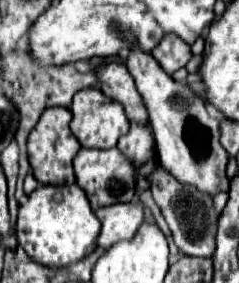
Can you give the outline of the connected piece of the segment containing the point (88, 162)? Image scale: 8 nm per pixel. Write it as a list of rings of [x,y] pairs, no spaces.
[[[82,148],[74,158],[74,172],[76,172],[76,184],[86,192],[92,210],[118,202],[130,202],[134,196],[134,188],[136,188],[134,166],[118,148],[110,148],[110,150]]]

